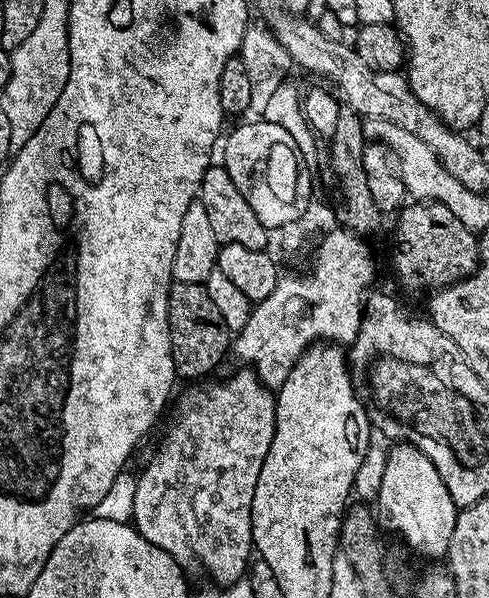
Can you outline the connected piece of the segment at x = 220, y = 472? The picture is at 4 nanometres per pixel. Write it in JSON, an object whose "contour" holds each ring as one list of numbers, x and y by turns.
{"contour":[[240,370,229,380,220,380,217,384,209,386,205,392,200,392,195,396,188,392,180,401,177,399,176,413,172,416,172,425,164,432,164,441,160,444,160,449,156,452,156,457,145,466,136,476,137,490,134,495,134,506,131,523,137,532,146,538,154,546,166,550,181,566,188,566,192,559,196,559,207,575,219,577,227,582,233,581,233,577,238,576,240,569,248,569,250,561,254,556,254,545,252,542,252,503,254,502,254,486,258,486,258,474,262,474,262,462,266,462,266,454,270,454,270,442,274,442,274,430,276,429,276,398,273,389,267,388,256,373,251,370]]}

